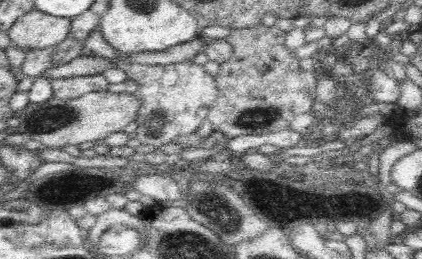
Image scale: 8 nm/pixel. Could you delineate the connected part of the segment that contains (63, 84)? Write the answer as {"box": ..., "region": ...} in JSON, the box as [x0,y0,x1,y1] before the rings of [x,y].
{"box":[51,75,109,101],"region":[[[103,75],[66,78],[51,82],[53,98],[65,101],[81,97],[92,91],[106,92],[109,86],[108,79]]]}

